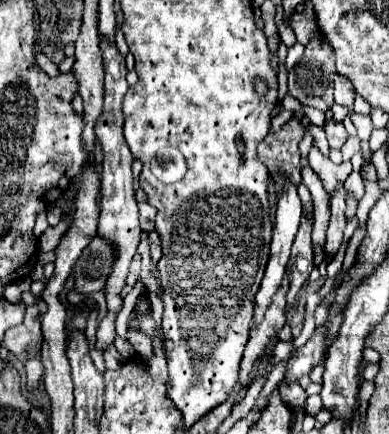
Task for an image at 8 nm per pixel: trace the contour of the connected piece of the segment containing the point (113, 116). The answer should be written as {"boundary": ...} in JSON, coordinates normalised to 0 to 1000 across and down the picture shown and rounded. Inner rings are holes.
{"boundary":[[[260,92],[260,115],[265,115],[265,157],[270,157],[270,230],[265,230],[265,281],[249,281],[249,290],[244,290],[249,323],[260,327],[260,341],[265,341],[265,424],[260,424],[265,461],[260,461],[260,498],[254,498],[254,544],[290,558],[296,576],[301,576],[301,604],[290,608],[290,631],[280,636],[280,650],[270,664],[280,719],[249,756],[249,802],[265,806],[301,774],[296,770],[296,733],[301,733],[301,719],[311,714],[311,700],[316,700],[311,664],[321,659],[321,631],[332,622],[332,604],[352,581],[362,525],[357,525],[357,484],[352,484],[352,461],[347,461],[347,438],[342,438],[342,401],[337,401],[342,355],[316,318],[311,240],[316,240],[316,221],[332,203],[332,194],[321,184],[321,171],[326,171],[321,129],[306,124],[296,101],[270,97],[270,92]]]}

